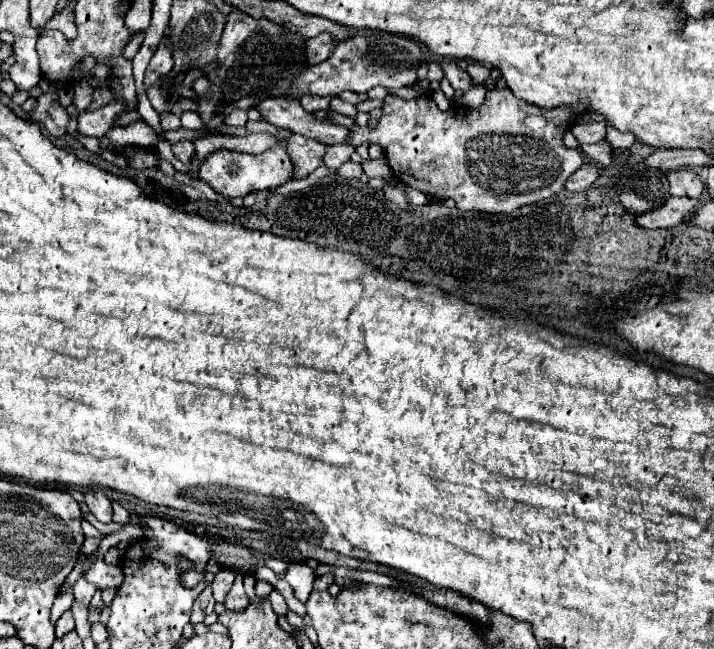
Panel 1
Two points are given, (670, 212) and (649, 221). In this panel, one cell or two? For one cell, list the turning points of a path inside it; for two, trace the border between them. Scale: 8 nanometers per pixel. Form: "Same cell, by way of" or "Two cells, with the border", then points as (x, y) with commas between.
Same cell, by way of (658, 220)

